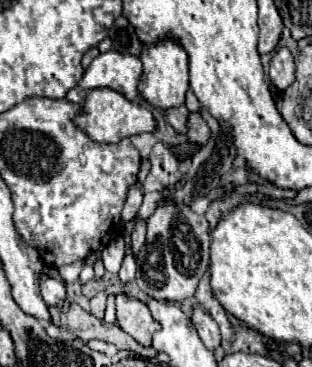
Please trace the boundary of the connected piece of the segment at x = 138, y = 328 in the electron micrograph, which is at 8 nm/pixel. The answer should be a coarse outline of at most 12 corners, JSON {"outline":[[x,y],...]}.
{"outline":[[116,295],[118,325],[146,347],[160,325],[142,301]]}

